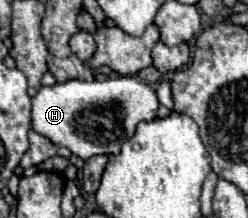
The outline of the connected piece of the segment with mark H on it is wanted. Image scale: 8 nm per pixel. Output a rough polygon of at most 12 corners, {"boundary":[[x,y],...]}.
{"boundary":[[136,76],[68,80],[32,98],[32,130],[88,160],[120,140],[88,140],[78,116],[114,108],[126,138],[160,102]]}

